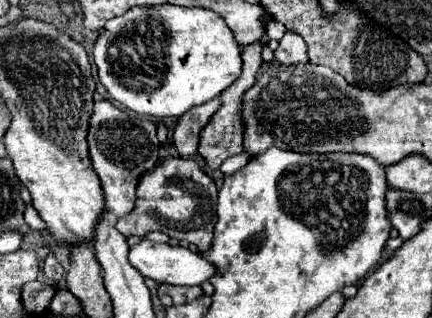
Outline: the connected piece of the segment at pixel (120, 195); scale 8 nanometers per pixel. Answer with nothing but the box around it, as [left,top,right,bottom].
[87,100,157,216]

